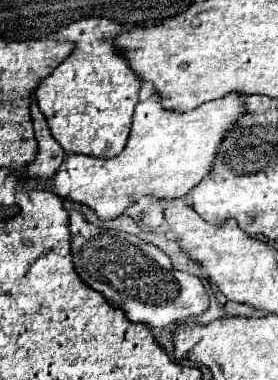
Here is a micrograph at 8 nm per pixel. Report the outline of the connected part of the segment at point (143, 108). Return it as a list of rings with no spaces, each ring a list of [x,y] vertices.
[[[153,93],[147,101],[137,103],[129,141],[119,155],[111,159],[67,155],[53,179],[53,191],[59,197],[89,205],[101,219],[115,219],[129,203],[141,197],[183,197],[209,175],[217,147],[243,115],[245,95],[239,93],[207,101],[185,113],[165,109],[161,95]]]

